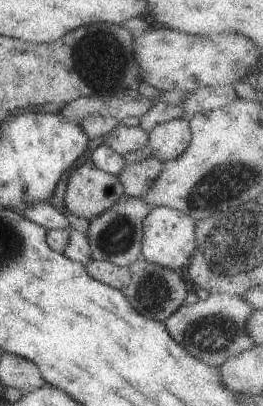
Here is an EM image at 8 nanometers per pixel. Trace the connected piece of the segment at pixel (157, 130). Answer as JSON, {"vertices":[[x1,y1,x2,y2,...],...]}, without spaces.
{"vertices":[[175,118,156,125,149,134,151,155,160,162,177,159,190,144,191,132,186,118]]}

